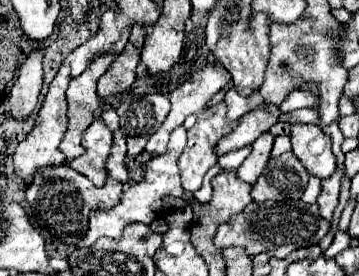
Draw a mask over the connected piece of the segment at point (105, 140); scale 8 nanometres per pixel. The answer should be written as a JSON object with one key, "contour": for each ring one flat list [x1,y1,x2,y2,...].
{"contour":[[96,118,86,128,86,134,82,136,82,146,84,146,86,154,82,154,70,162,64,160,64,164,72,166,76,172,90,178,96,186,102,186,108,176,104,170,104,162,112,148,112,132,106,128,106,124,100,118]]}

